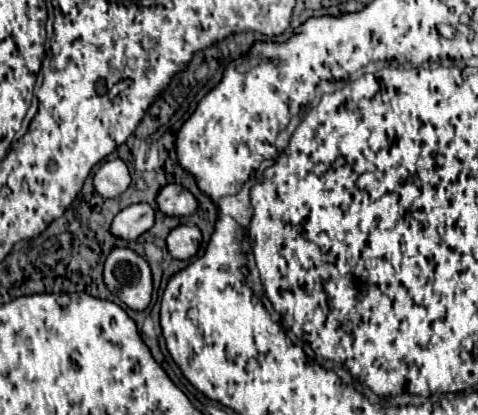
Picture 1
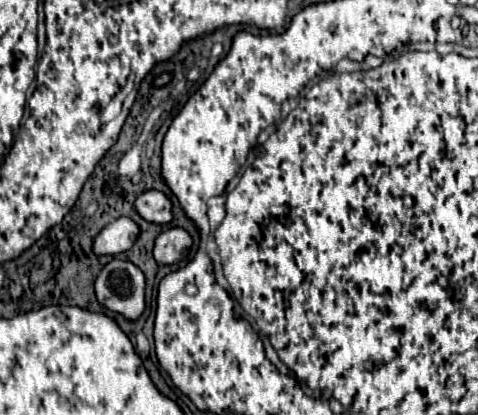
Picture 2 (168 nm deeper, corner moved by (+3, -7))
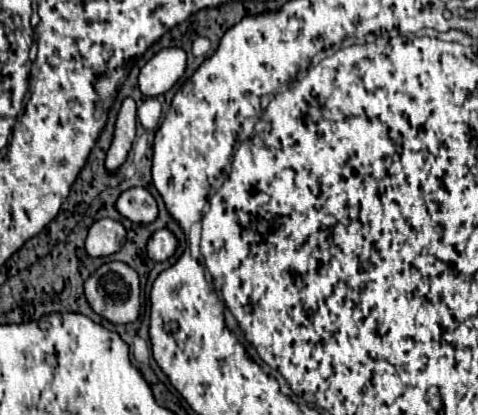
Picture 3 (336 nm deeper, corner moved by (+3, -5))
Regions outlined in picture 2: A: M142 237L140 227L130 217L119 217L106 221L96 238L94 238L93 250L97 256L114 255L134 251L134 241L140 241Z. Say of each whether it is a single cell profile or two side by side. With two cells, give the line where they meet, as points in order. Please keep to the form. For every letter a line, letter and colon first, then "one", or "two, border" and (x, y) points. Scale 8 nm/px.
A: one

